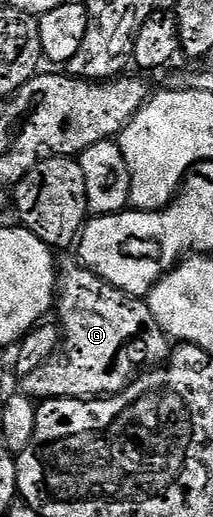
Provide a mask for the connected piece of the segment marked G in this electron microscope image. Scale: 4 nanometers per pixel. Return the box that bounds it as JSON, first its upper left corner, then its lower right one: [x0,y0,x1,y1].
[19,262,170,401]

